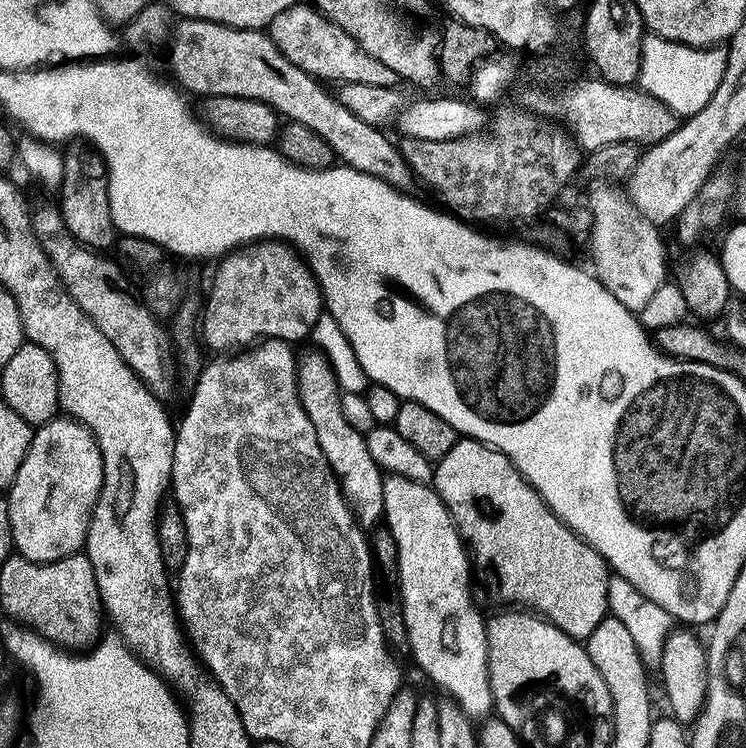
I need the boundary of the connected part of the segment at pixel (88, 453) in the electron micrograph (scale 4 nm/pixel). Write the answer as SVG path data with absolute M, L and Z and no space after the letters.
M57 418L48 424L41 424L33 431L32 441L22 466L18 466L18 478L7 489L12 547L30 562L45 564L61 560L64 556L75 556L83 549L92 521L92 507L102 486L102 454L92 433L71 418Z

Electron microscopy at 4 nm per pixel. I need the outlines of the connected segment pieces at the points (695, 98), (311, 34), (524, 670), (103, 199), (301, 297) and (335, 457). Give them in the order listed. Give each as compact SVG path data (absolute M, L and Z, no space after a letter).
M648 34L640 51L640 80L652 80L650 95L665 104L671 112L691 114L700 112L702 106L710 102L710 94L714 94L714 90L718 90L718 82L722 82L727 61L727 47L692 48L689 44Z
M298 2L290 6L290 10L282 10L282 14L275 16L266 29L274 46L278 46L278 50L282 50L282 54L286 54L286 58L290 58L294 66L306 70L306 74L315 76L321 82L333 80L333 85L336 86L369 84L391 88L397 83L398 77L394 70L390 70L390 66L378 62L378 58L373 55L366 54L366 50L362 50L362 46L358 46L358 42L354 42L354 38L350 38L346 30L339 28L319 8L308 4Z
M500 610L497 616L488 616L486 620L486 627L488 630L488 682L489 686L492 688L492 703L494 705L494 712L497 717L504 718L509 715L508 706L509 700L507 695L511 695L514 690L520 689L520 682L527 682L528 678L537 679L550 679L550 676L554 676L556 681L556 676L560 672L560 676L564 676L561 680L562 684L567 688L573 688L574 686L583 686L583 684L594 684L601 683L603 678L598 674L598 670L594 666L594 662L590 662L590 654L588 653L587 647L579 640L571 640L569 636L566 635L562 630L558 630L558 626L554 626L549 622L549 620L544 619L543 616L531 611L531 610Z
M80 142L69 148L72 149L63 153L64 177L58 189L60 216L80 244L85 244L87 248L108 250L118 240L108 197L108 166L103 156L87 143Z
M262 240L255 244L246 244L229 252L215 265L216 273L212 276L212 289L208 292L208 301L204 304L204 313L199 313L198 324L200 320L200 332L198 328L198 336L204 339L206 347L212 351L212 354L235 354L241 350L247 349L249 346L262 340L287 340L289 342L297 342L296 340L307 341L312 335L312 328L318 322L318 318L325 311L324 295L320 293L320 283L316 280L316 275L312 273L308 266L308 261L304 259L301 253L297 252L290 244L285 244L279 240Z
M311 350L299 357L296 362L296 385L302 406L310 418L310 426L314 426L314 434L318 438L318 446L322 446L322 454L340 483L340 493L346 506L352 511L357 524L364 530L375 527L382 519L384 503L382 490L384 479L380 468L370 455L364 441L365 433L354 430L346 417L342 415L340 398L342 389L336 383L336 375L328 359L319 351Z

